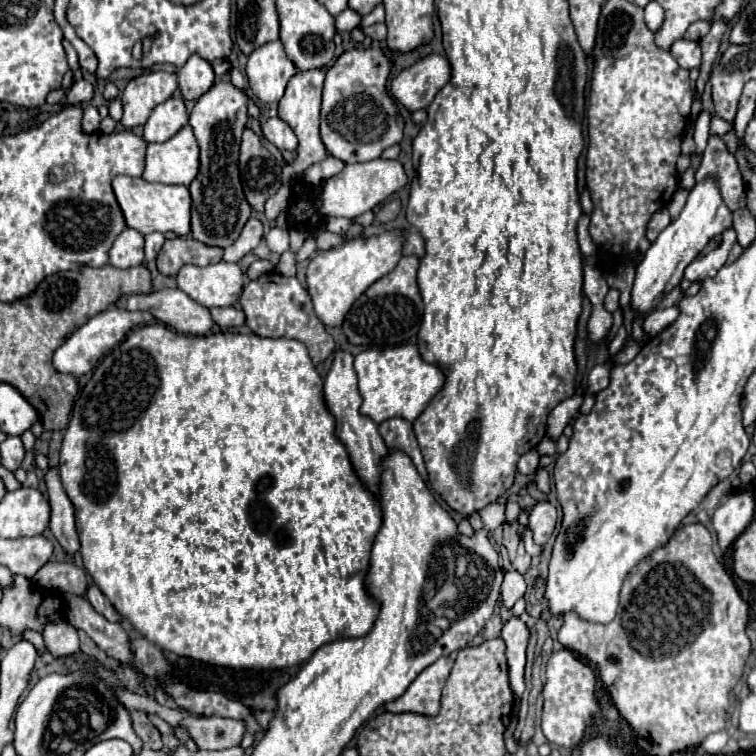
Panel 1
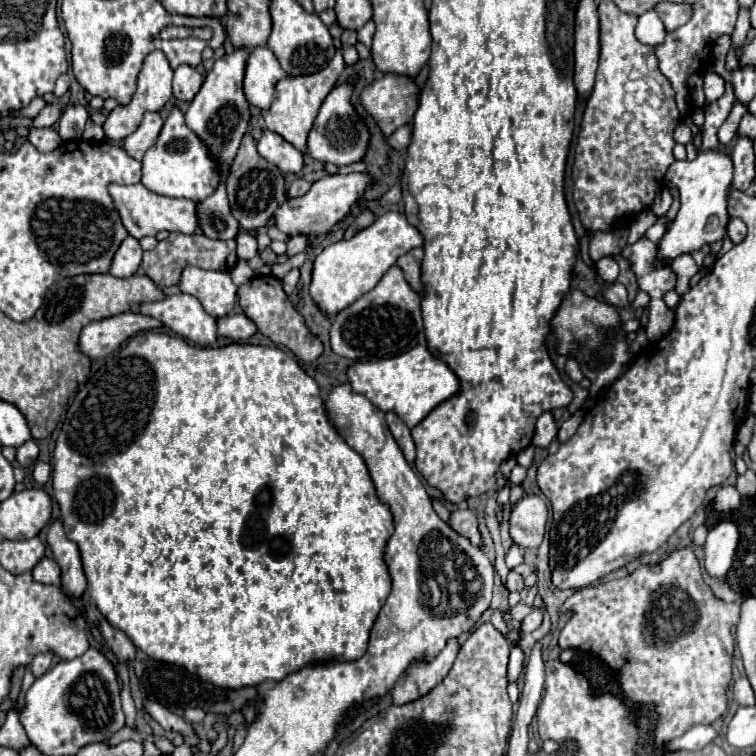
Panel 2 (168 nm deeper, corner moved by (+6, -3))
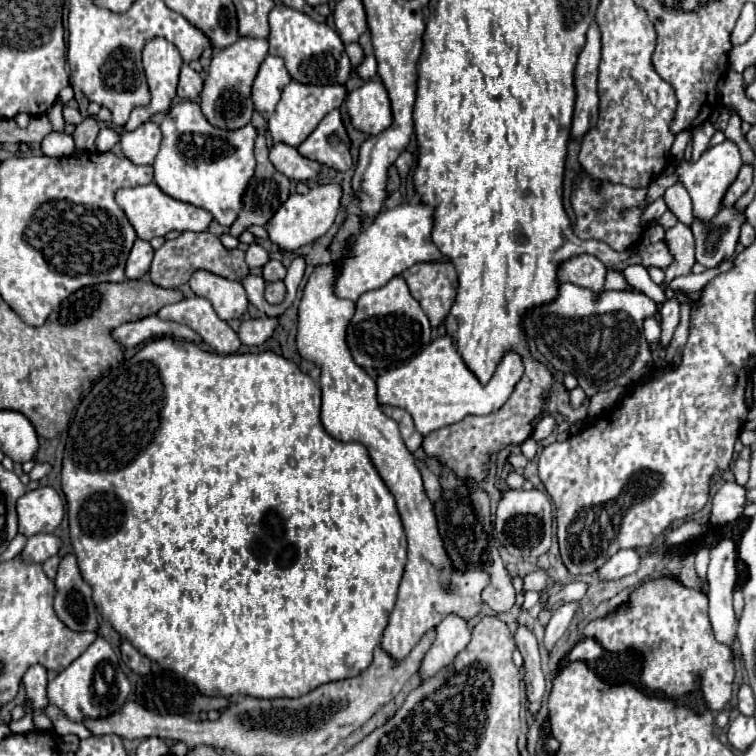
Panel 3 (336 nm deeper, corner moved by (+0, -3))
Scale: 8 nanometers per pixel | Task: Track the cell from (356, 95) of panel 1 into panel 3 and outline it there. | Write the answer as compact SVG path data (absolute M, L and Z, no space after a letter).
M330 111L306 137L306 141L298 145L298 153L336 171L350 169L350 139L344 129L340 111Z

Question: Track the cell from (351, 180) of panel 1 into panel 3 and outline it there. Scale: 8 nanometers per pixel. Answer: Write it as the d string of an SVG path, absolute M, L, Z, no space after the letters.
M318 185L310 189L306 195L298 195L298 193L290 195L288 201L266 223L268 239L286 251L294 251L312 243L314 239L322 237L332 227L334 217L340 209L340 199L342 199L340 185Z

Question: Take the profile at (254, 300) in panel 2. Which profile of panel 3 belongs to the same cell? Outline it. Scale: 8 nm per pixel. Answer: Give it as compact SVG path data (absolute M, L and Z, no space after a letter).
M276 281L276 283L266 285L264 299L266 299L270 305L278 305L278 303L282 303L284 297L286 297L286 287L284 287L282 281Z

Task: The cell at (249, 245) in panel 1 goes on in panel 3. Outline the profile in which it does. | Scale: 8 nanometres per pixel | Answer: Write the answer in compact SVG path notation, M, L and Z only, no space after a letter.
M250 245L246 251L246 263L250 265L250 269L258 269L264 267L268 263L268 253L260 247L260 245Z

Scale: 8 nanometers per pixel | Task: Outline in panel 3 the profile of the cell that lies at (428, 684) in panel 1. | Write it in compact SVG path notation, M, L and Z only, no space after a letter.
M448 615L444 617L436 627L436 639L432 647L428 649L420 673L422 679L428 679L430 675L436 675L442 667L448 667L452 659L468 645L470 641L470 629L468 621L460 615Z

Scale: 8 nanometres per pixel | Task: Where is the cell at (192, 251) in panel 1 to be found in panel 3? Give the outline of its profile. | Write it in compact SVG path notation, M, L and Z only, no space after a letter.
M208 231L202 233L182 233L174 241L166 241L154 255L152 267L150 267L150 279L154 285L164 287L164 289L176 289L184 283L188 283L190 275L198 269L210 271L214 275L220 275L230 281L242 281L248 277L248 265L244 261L244 253L240 249L226 249L220 239Z

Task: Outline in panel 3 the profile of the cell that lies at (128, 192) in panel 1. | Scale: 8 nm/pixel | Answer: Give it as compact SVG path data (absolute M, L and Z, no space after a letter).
M156 183L120 189L116 193L116 203L126 213L128 221L136 229L138 237L144 241L150 241L152 237L158 237L158 235L166 235L170 231L206 231L210 221L214 219L210 211L206 211L202 207L194 207L190 203L184 203L184 201L178 201L178 199L166 195Z

